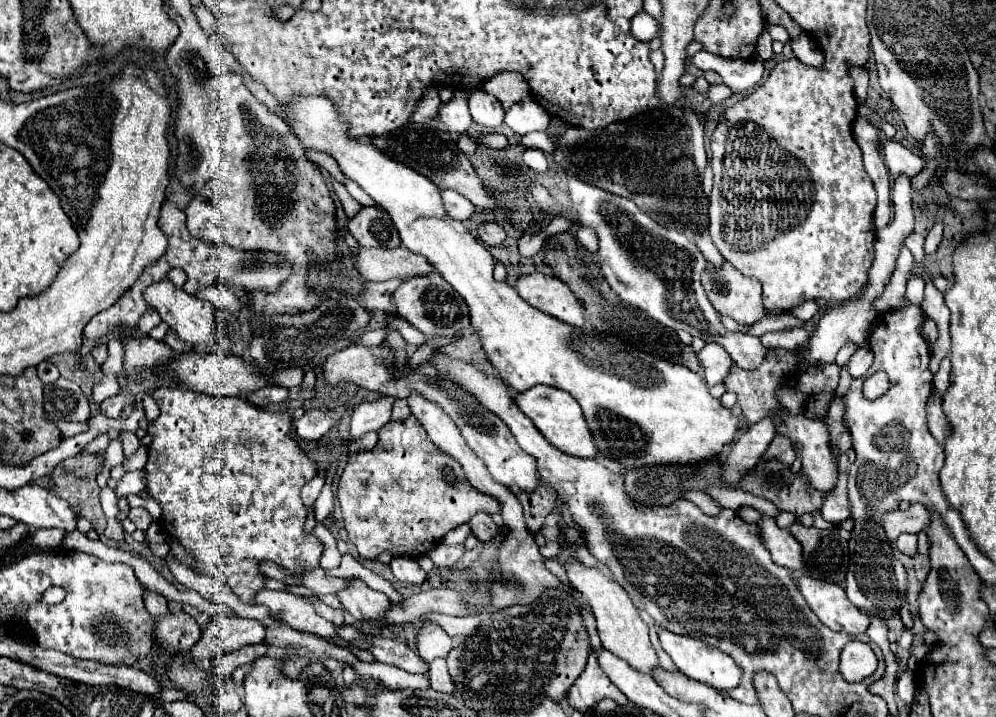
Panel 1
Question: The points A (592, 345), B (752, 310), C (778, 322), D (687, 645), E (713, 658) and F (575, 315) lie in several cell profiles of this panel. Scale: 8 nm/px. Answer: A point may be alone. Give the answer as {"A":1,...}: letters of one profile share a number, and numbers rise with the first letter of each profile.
{"A":1,"B":2,"C":3,"D":4,"E":4,"F":5}

